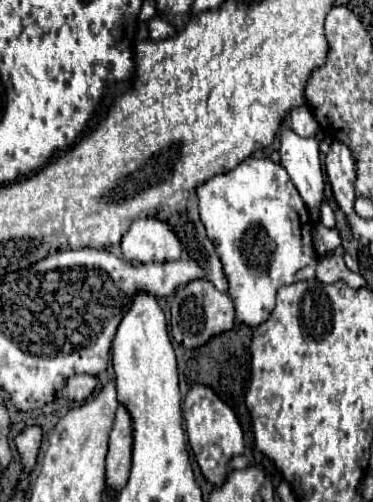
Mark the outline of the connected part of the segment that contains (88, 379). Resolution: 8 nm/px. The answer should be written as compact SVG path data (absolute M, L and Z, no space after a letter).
M74 375L64 381L62 389L54 393L54 399L72 399L72 401L86 401L96 387L96 377L92 375Z

